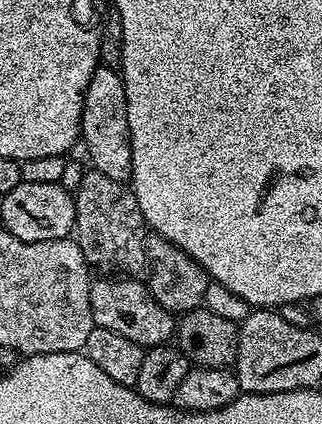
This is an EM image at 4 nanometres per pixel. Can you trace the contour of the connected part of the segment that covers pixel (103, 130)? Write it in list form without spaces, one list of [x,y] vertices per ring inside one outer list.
[[[98,67],[91,75],[91,83],[87,83],[87,91],[83,99],[80,140],[83,145],[85,141],[85,149],[89,152],[88,164],[92,168],[122,183],[132,176],[125,81],[116,68]]]

